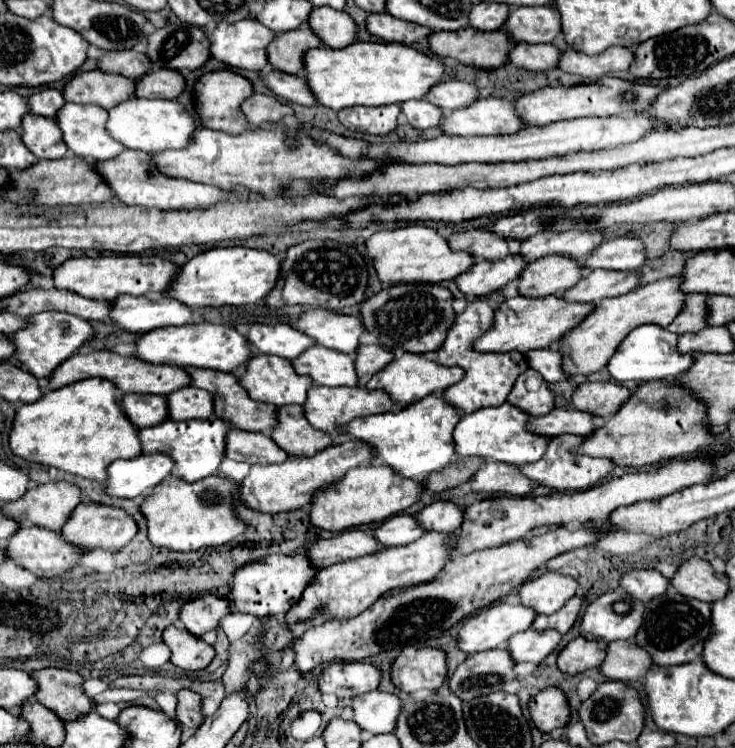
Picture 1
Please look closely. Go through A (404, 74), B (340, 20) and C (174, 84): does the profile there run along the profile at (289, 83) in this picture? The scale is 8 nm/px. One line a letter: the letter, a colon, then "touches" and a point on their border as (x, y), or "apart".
A: touches (308, 89)
B: apart
C: apart

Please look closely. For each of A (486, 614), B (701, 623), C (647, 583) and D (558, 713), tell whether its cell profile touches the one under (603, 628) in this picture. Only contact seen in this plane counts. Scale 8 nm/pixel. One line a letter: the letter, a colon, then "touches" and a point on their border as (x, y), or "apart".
A: apart
B: touches (641, 622)
C: touches (630, 596)
D: apart

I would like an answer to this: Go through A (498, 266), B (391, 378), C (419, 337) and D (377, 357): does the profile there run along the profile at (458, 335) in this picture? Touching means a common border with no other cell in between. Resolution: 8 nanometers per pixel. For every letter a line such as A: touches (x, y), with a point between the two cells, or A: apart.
A: touches (477, 297)
B: touches (451, 366)
C: touches (447, 334)
D: apart

